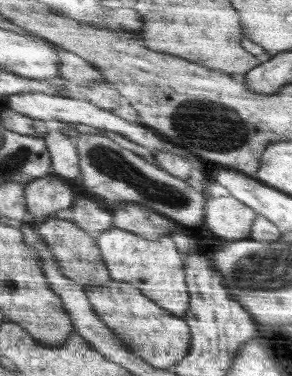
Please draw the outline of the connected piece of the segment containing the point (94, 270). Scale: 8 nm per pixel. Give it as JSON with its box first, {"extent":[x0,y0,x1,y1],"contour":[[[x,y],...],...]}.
{"extent":[38,217,113,285],"contour":[[[49,217],[38,225],[41,234],[46,238],[55,253],[63,272],[75,282],[86,285],[108,285],[113,282],[112,272],[104,258],[104,252],[97,240],[75,221],[71,222],[58,217]]]}

